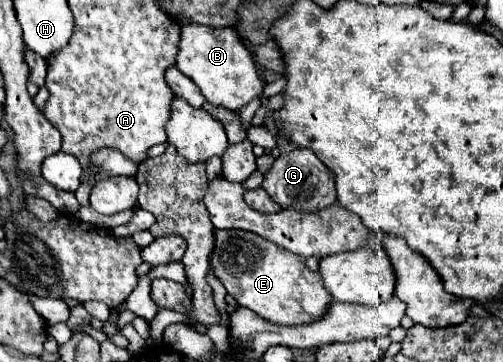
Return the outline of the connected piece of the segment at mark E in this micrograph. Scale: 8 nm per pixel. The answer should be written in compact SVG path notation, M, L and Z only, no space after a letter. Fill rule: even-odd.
M217 231L211 267L225 285L227 293L241 307L251 309L275 325L311 323L319 319L331 303L331 295L321 285L319 273L309 271L305 261L301 261L297 255L291 255L287 249L281 249L249 231Z

